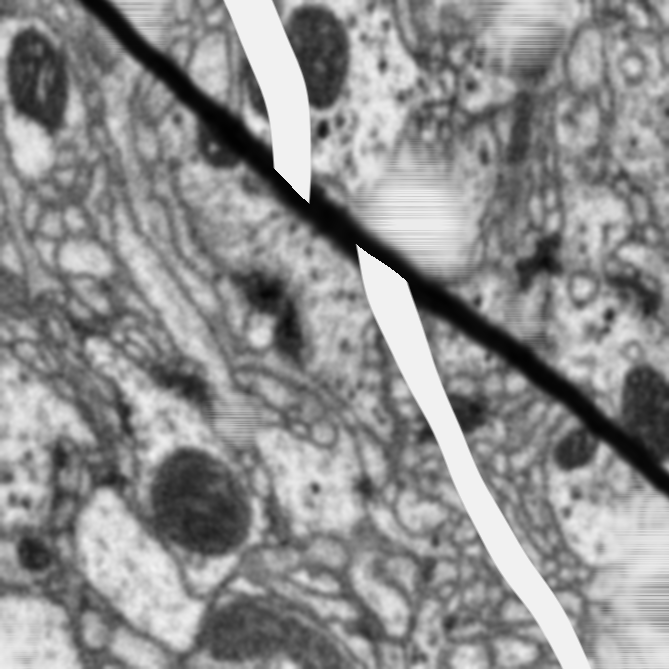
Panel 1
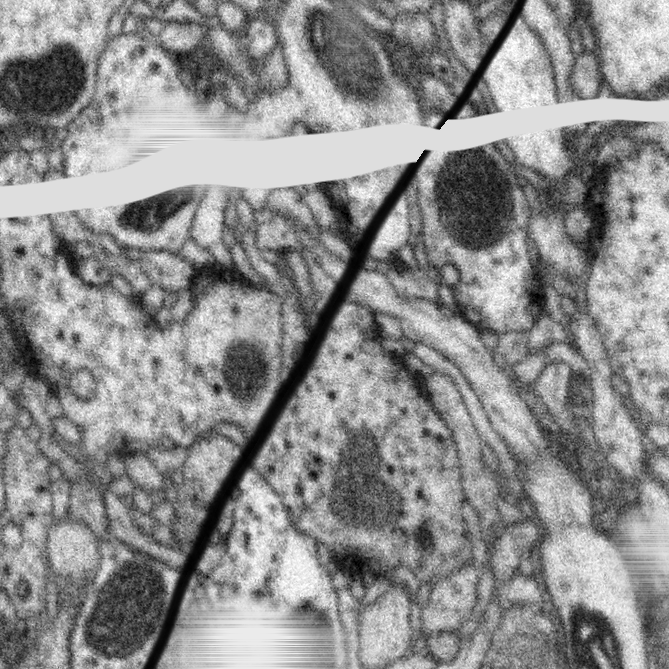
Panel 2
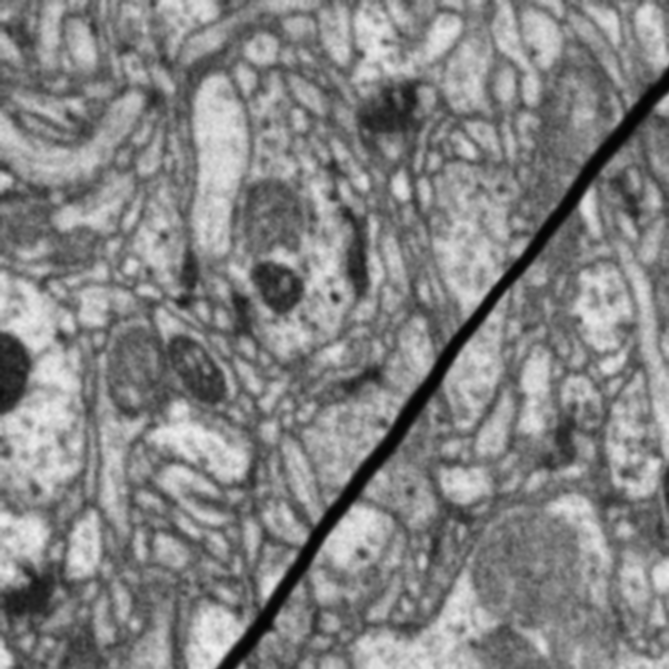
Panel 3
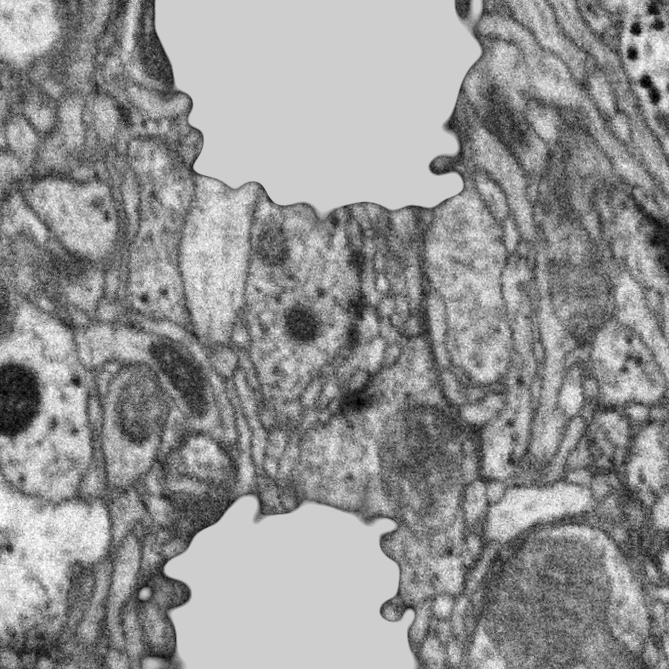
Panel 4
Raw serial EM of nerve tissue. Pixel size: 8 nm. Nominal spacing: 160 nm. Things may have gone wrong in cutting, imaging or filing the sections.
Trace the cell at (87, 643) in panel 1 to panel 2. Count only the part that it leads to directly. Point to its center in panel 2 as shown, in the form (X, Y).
(585, 80)

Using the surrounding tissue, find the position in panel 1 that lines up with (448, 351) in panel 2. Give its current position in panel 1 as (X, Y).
(201, 338)

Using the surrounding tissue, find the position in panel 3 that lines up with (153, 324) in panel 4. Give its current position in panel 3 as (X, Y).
(145, 293)

